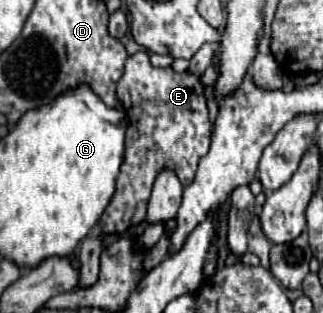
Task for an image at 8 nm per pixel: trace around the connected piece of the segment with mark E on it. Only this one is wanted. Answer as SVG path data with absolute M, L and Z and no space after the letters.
M135 52L127 58L123 76L117 84L117 100L121 102L129 126L127 126L127 140L125 140L125 160L121 166L121 174L117 178L117 192L103 212L99 220L101 234L125 234L129 228L139 226L147 216L147 200L151 194L151 186L159 172L173 170L183 186L189 186L195 178L195 170L199 158L209 150L209 136L211 136L211 122L209 122L209 108L203 92L203 84L197 74L193 72L175 72L173 68L155 68L149 60L147 52Z

